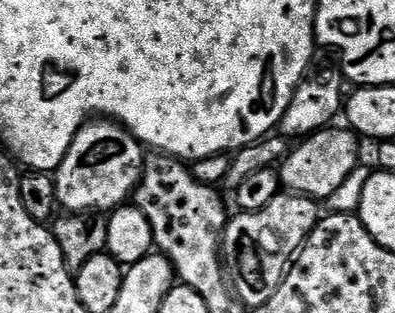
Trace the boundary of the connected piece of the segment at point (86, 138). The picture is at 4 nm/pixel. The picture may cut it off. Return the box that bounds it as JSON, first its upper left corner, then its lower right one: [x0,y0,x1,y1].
[54,118,145,213]

